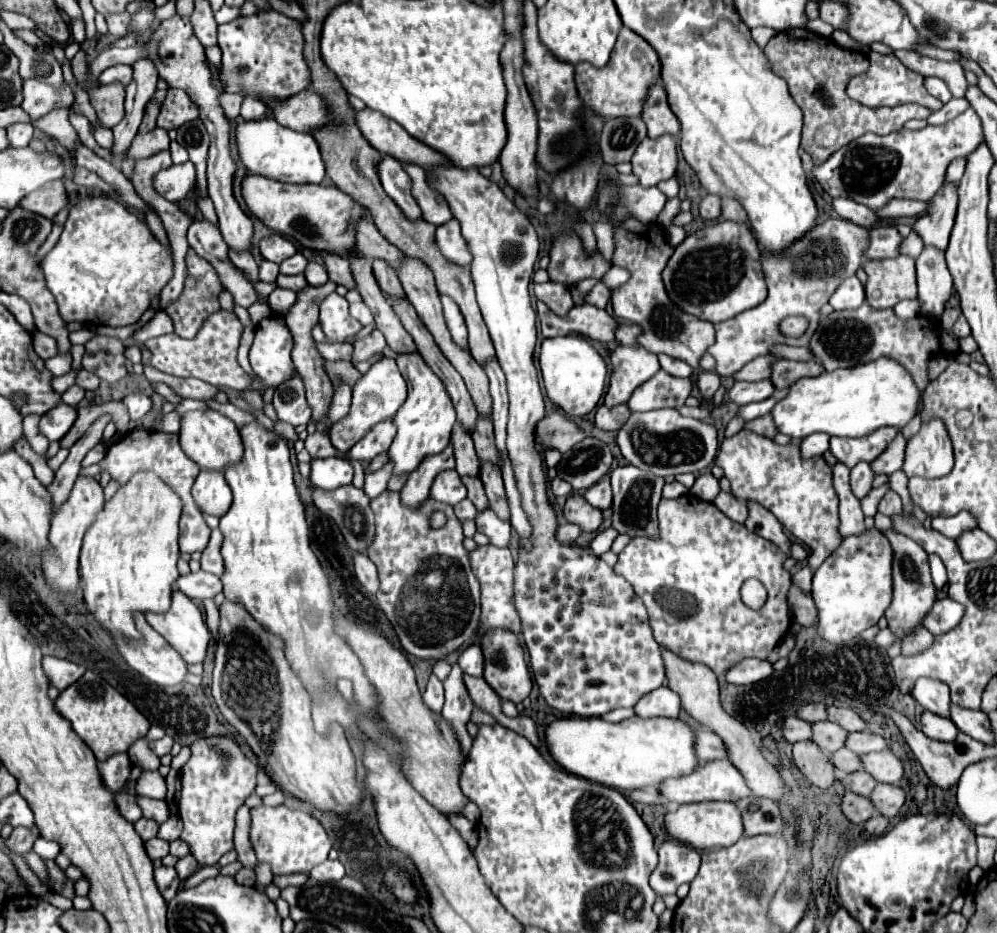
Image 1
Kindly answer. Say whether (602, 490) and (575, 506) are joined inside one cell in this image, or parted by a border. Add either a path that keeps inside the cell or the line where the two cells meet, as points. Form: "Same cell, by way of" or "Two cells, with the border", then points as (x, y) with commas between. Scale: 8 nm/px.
Two cells, with the border (582, 493), (582, 495), (585, 497), (585, 500), (587, 500), (587, 502), (589, 502), (591, 506), (594, 506), (595, 508), (600, 508), (603, 511)

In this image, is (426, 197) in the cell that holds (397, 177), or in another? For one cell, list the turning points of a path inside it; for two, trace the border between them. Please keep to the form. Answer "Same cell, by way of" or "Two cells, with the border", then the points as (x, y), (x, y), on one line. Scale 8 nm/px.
Two cells, with the border (405, 164), (405, 170), (412, 180), (412, 193), (422, 212), (422, 217)

